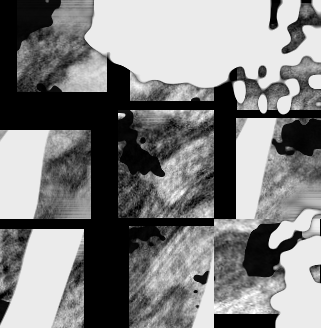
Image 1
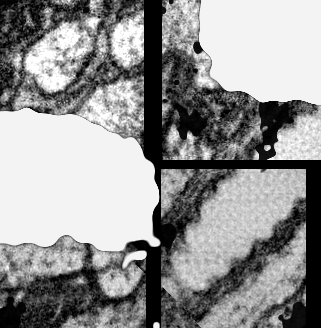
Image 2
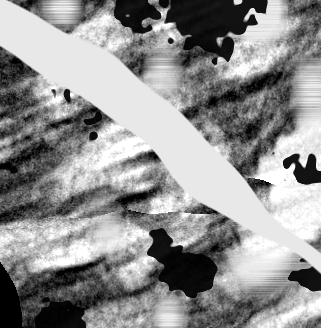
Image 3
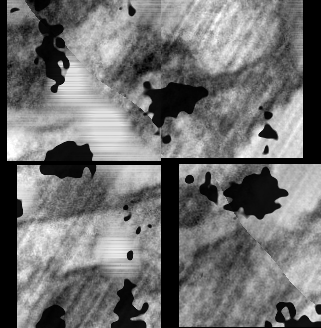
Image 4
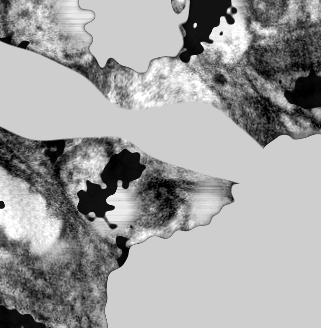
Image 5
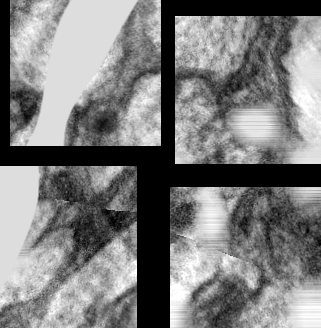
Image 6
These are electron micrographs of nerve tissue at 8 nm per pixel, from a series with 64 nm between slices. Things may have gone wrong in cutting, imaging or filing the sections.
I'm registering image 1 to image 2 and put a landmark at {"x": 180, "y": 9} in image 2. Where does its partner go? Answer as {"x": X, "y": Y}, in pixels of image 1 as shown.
{"x": 185, "y": 241}

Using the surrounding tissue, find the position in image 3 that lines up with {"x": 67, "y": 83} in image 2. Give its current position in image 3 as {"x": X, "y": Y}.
{"x": 70, "y": 114}

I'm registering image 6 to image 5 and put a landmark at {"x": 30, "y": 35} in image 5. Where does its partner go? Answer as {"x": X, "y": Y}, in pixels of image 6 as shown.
{"x": 243, "y": 23}

